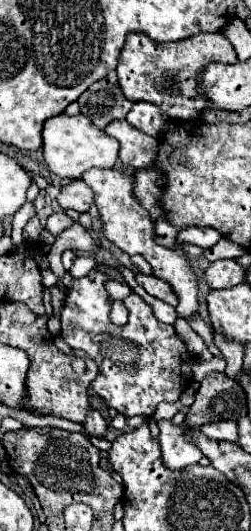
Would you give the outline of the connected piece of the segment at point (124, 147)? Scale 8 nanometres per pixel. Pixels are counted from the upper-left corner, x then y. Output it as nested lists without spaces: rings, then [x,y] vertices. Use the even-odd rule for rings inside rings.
[[[126,119],[112,121],[112,125],[108,125],[104,131],[120,141],[120,159],[124,165],[132,169],[144,169],[156,159],[160,145],[158,139],[140,133],[138,129],[132,129]]]

